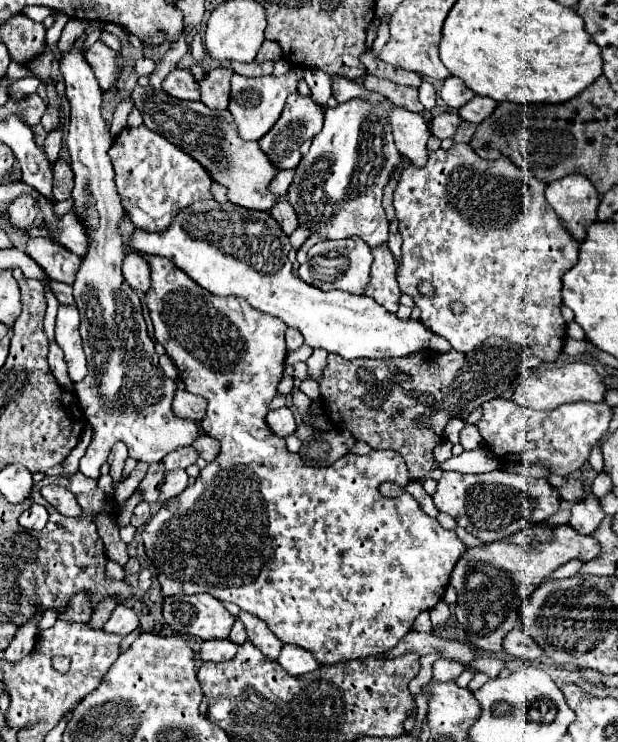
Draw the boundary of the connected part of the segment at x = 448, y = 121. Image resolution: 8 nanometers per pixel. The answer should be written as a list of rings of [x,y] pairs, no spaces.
[[[456,111],[452,113],[442,113],[438,117],[432,119],[432,125],[430,125],[430,133],[438,139],[448,139],[456,133],[456,127],[460,125],[460,115]]]

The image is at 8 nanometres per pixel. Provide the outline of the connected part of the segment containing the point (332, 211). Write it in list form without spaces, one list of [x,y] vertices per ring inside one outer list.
[[[344,101],[344,103],[338,103],[336,107],[328,107],[326,113],[324,113],[324,129],[312,139],[312,145],[310,145],[310,151],[306,157],[302,157],[300,165],[296,167],[296,175],[294,175],[294,181],[288,189],[288,201],[290,205],[294,207],[300,223],[308,225],[310,231],[316,231],[316,233],[322,233],[326,235],[328,239],[346,239],[346,237],[352,237],[352,235],[358,235],[362,237],[362,241],[366,241],[370,247],[378,247],[380,243],[386,243],[388,241],[388,219],[384,215],[384,209],[382,209],[382,191],[384,187],[388,185],[388,181],[392,179],[392,175],[396,173],[396,169],[400,167],[402,163],[402,155],[400,151],[396,149],[394,145],[394,139],[392,139],[392,129],[390,129],[390,121],[386,117],[386,109],[390,109],[390,101],[386,101],[386,105],[370,105],[370,101]]]

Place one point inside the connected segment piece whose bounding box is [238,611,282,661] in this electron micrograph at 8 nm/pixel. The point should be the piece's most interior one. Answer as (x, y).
(258, 633)

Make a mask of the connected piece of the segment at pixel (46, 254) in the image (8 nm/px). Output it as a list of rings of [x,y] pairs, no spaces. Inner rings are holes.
[[[36,237],[28,239],[26,253],[44,269],[44,273],[52,281],[60,281],[66,285],[74,283],[76,271],[80,267],[80,257],[68,253],[68,249],[58,247],[50,237]]]

